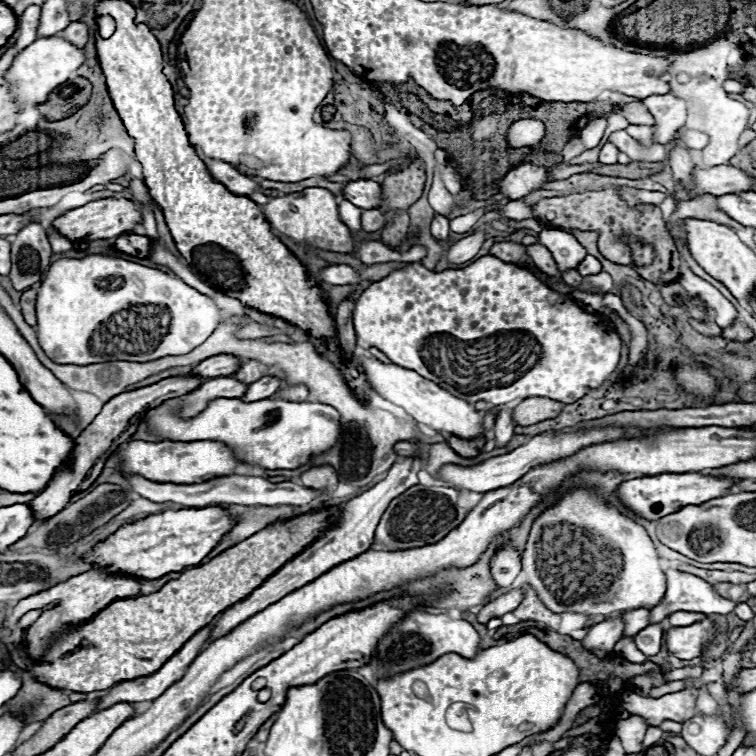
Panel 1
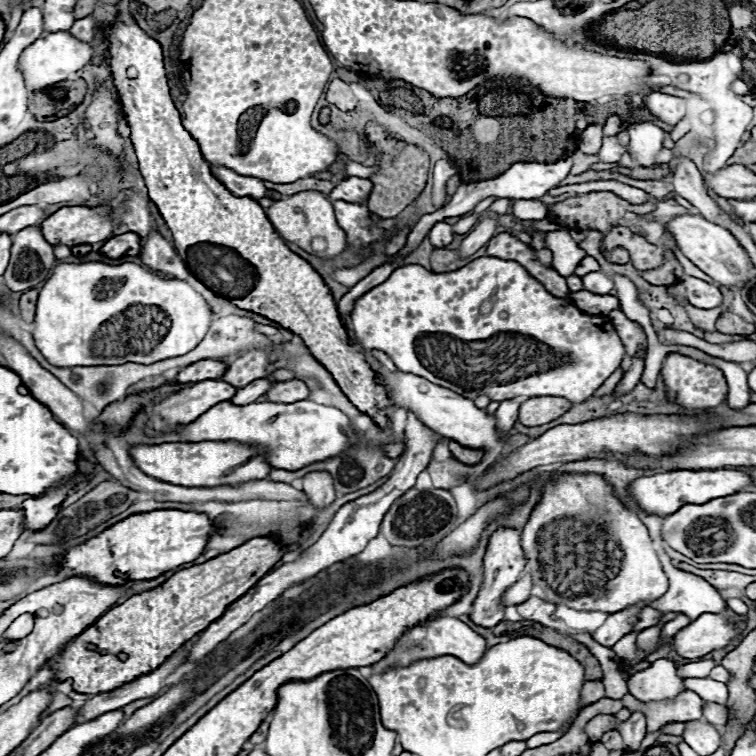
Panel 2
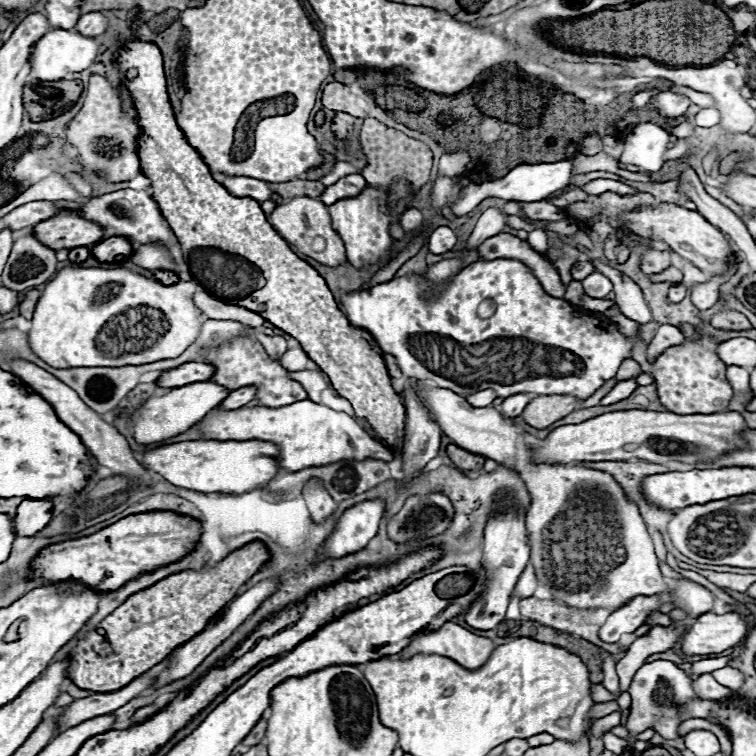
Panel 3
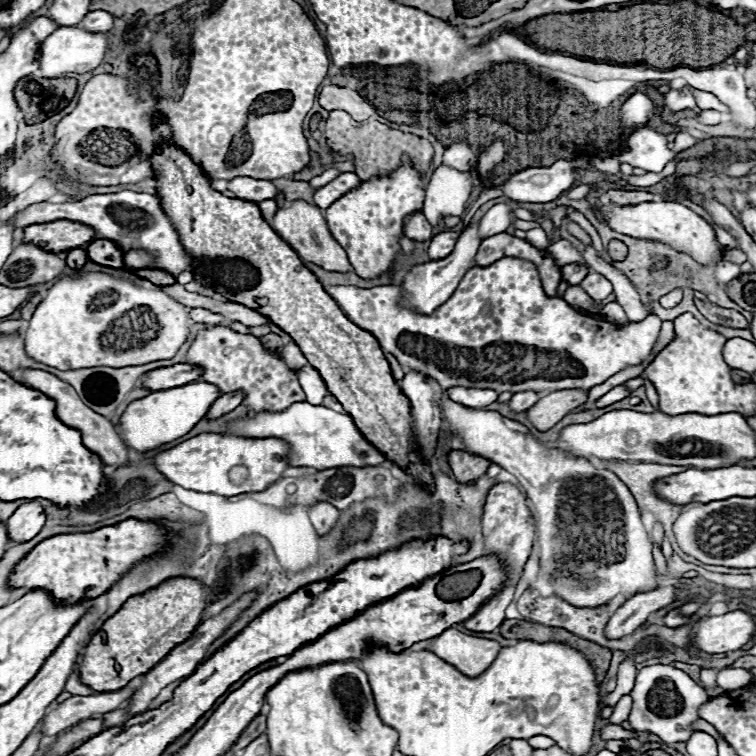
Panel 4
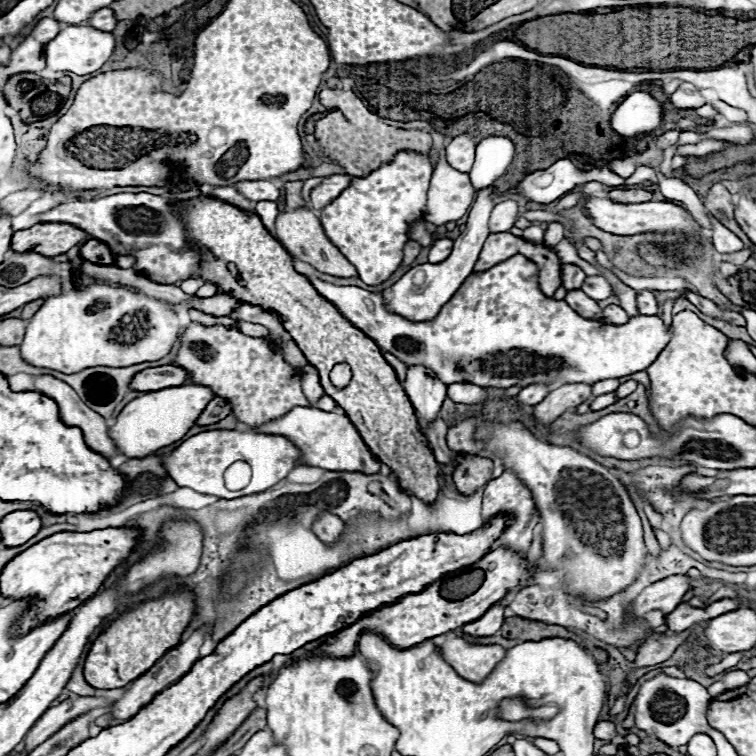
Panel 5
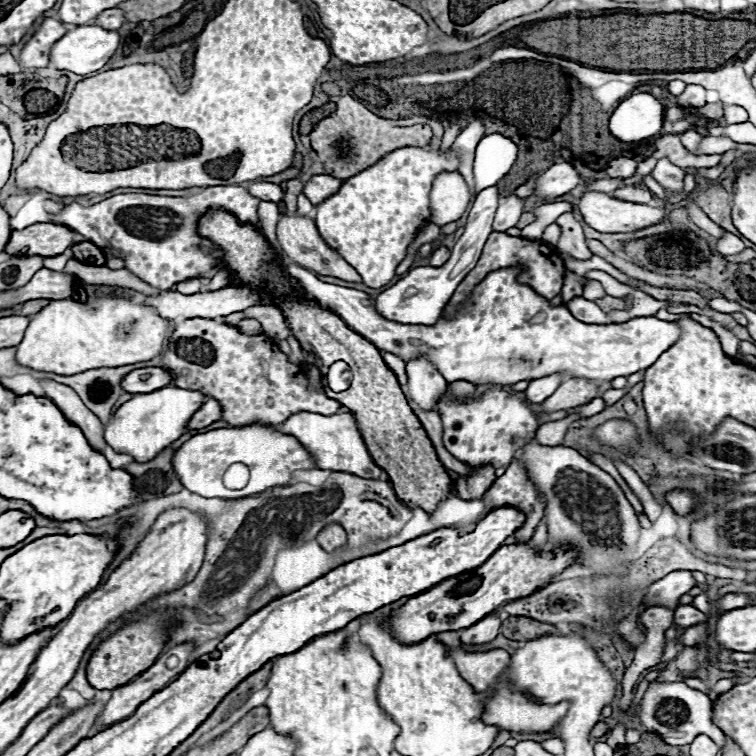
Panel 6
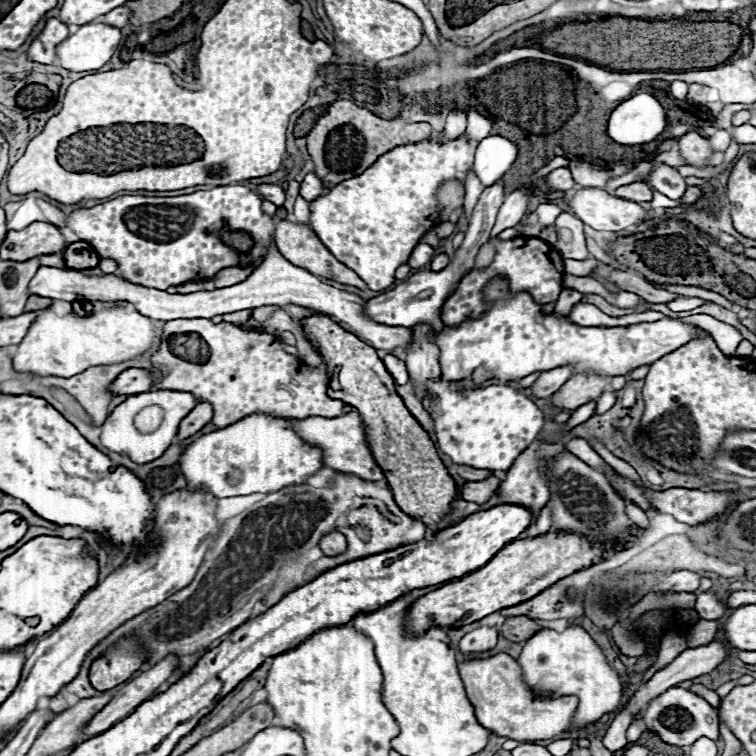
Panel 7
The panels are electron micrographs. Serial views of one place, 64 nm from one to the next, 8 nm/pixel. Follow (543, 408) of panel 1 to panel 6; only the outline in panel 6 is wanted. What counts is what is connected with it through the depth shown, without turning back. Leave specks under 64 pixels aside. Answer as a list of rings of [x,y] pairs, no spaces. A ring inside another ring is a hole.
[[[570,378],[560,384],[560,388],[542,402],[542,408],[546,412],[556,412],[556,410],[570,410],[582,404],[588,404],[590,400],[598,398],[598,382],[592,380],[580,380],[580,378]]]

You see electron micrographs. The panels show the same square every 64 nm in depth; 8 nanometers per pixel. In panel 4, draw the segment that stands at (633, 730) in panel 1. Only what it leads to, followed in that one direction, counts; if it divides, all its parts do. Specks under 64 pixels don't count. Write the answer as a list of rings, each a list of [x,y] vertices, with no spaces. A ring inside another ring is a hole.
[[[662,664],[642,668],[636,676],[636,684],[630,696],[634,698],[634,706],[628,718],[632,730],[656,734],[666,744],[686,742],[688,736],[692,736],[694,732],[692,724],[700,718],[698,716],[700,704],[704,704],[704,700],[710,700],[706,690],[700,684],[696,684],[688,674],[684,674],[678,668]]]

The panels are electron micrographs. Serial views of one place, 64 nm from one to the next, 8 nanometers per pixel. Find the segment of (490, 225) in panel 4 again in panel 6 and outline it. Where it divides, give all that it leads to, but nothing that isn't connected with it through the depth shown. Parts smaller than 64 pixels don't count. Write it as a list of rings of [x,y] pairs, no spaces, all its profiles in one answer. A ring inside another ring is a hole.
[[[510,194],[506,196],[500,206],[498,206],[498,212],[496,212],[496,218],[494,218],[494,232],[506,232],[508,228],[516,226],[520,216],[522,216],[522,210],[524,204],[522,204],[522,198],[518,198],[516,194]]]

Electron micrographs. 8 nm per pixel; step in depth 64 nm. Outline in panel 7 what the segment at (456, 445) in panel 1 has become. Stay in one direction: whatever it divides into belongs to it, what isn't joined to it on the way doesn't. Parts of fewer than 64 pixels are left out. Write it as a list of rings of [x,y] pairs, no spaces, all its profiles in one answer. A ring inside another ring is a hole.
[[[494,476],[488,480],[480,480],[480,482],[466,482],[462,486],[462,498],[468,502],[484,504],[498,494],[498,488],[500,488],[500,480]]]

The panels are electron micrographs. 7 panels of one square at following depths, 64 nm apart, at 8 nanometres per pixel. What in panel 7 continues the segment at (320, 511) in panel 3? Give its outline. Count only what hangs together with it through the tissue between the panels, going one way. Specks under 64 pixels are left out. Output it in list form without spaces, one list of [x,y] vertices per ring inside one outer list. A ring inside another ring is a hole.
[[[330,532],[320,540],[320,550],[326,556],[340,556],[346,552],[346,538],[340,532]]]

